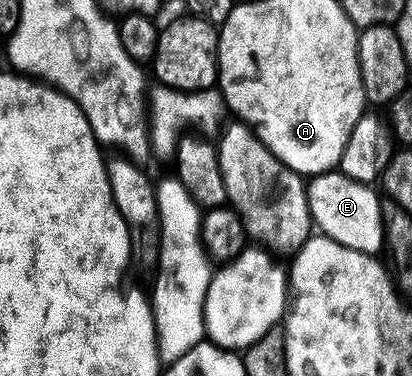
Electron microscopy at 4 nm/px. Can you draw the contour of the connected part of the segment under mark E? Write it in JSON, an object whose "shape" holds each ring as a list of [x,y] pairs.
{"shape":[[[344,173],[315,174],[307,182],[308,210],[312,216],[313,226],[323,236],[342,243],[342,247],[354,247],[354,251],[362,251],[373,255],[385,248],[385,235],[380,210],[381,194],[372,190],[371,184],[354,181]]]}

